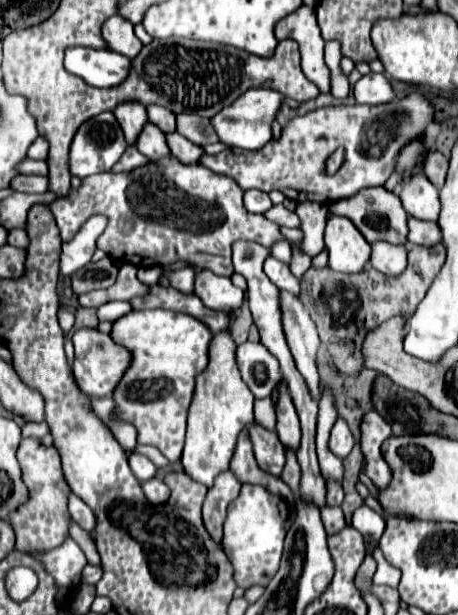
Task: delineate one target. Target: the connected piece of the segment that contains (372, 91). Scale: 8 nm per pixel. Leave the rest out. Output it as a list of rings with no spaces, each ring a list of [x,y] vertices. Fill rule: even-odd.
[[[384,74],[362,76],[354,86],[354,98],[358,104],[384,104],[394,100],[394,90]]]

